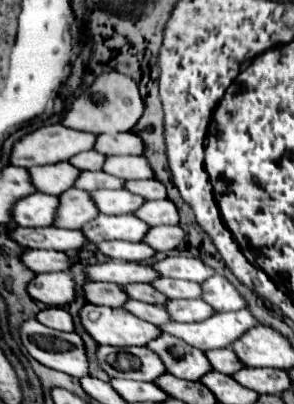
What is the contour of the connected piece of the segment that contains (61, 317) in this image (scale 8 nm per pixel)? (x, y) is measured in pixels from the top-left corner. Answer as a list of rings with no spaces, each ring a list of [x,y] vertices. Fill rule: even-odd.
[[[47,305],[47,309],[43,309],[37,315],[37,321],[41,321],[43,325],[49,325],[53,329],[59,329],[59,331],[75,331],[73,315],[57,306],[60,305]]]

